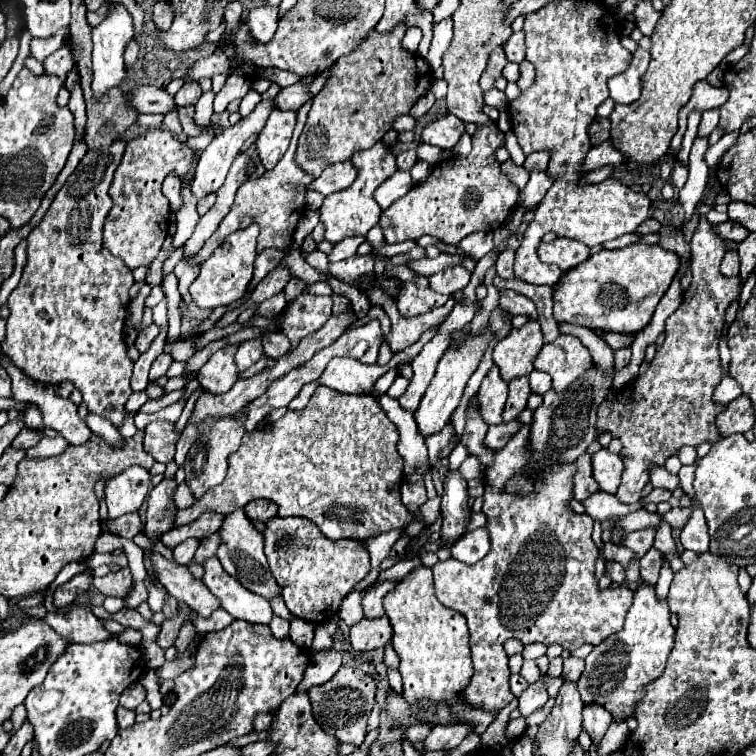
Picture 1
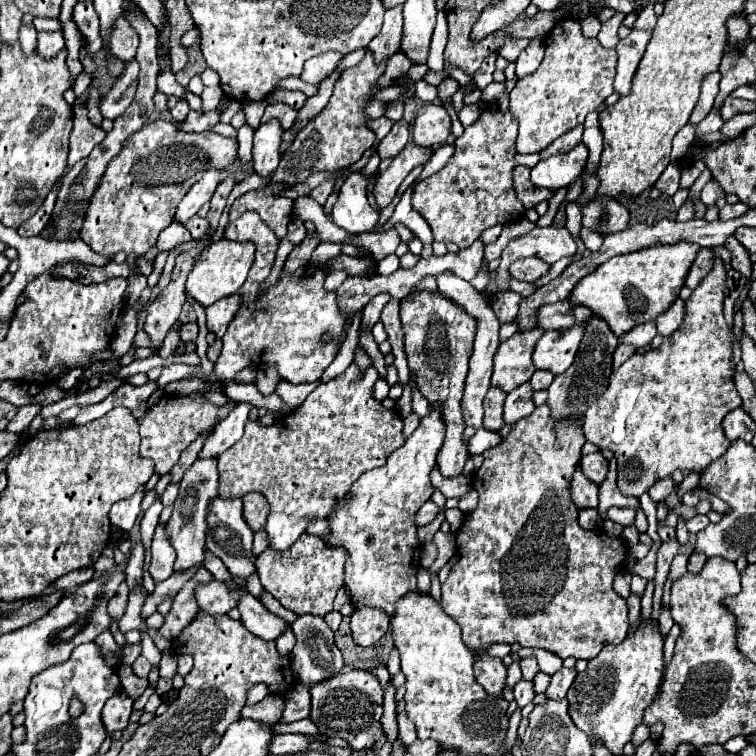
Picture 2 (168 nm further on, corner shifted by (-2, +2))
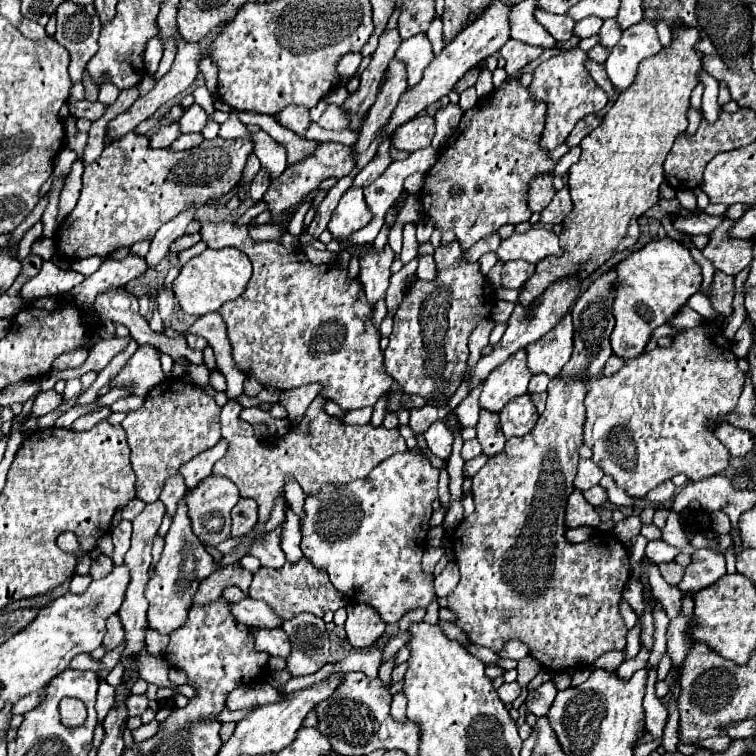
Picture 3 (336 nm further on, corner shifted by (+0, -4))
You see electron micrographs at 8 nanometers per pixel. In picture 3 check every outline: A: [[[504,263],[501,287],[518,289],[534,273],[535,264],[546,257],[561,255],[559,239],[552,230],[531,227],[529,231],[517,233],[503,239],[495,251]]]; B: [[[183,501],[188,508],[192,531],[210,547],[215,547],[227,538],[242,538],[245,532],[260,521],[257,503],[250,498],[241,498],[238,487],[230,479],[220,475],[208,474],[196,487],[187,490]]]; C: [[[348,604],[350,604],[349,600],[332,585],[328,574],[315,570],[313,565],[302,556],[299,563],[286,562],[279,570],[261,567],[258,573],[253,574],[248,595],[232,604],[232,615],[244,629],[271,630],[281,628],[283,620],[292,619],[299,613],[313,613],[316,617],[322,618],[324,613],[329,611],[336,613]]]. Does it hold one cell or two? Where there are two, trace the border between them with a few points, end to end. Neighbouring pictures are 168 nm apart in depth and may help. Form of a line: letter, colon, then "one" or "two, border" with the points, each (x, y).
A: two, border (504, 263), (507, 260), (522, 259), (534, 264)
B: two, border (240, 497), (230, 511), (231, 537)
C: two, border (246, 596), (252, 599), (263, 600), (282, 620)

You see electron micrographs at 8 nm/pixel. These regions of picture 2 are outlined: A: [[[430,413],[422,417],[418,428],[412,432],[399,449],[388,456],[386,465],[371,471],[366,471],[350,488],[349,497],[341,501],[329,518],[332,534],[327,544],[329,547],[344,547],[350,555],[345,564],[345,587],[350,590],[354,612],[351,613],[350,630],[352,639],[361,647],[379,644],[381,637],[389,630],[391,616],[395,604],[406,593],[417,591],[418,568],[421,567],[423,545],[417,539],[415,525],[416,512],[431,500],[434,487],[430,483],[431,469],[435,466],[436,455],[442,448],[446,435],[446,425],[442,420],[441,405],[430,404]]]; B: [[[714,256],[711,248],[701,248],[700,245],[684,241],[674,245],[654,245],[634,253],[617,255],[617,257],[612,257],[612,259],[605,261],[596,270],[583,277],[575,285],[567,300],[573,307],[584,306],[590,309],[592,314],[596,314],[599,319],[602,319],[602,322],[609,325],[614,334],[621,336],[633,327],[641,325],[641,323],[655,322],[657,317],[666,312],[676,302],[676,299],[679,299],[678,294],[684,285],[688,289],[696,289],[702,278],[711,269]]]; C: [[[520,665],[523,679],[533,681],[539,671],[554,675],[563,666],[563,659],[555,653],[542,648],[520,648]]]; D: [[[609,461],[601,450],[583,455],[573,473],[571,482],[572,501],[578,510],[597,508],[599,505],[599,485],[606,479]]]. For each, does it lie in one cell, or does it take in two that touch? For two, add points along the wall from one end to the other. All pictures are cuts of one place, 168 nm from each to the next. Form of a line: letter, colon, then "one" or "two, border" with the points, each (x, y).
A: two, border (354, 608), (374, 606), (383, 609), (391, 615)
B: two, border (700, 247), (685, 276), (685, 284)
C: two, border (521, 659), (531, 656), (537, 662), (540, 670)
D: two, border (579, 466), (588, 477), (598, 485)

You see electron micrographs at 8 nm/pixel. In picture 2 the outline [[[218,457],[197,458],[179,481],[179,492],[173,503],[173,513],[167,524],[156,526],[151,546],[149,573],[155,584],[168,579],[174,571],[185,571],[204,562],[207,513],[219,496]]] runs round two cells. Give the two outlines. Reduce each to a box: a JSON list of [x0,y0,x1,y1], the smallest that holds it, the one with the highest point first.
[[167,457,219,571],[149,524,176,584]]

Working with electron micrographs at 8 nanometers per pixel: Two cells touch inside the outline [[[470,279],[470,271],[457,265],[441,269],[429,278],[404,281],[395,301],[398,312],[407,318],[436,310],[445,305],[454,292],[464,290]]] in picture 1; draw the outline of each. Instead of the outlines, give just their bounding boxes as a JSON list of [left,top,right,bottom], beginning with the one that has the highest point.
[[429,265,470,295],[396,277,451,317]]

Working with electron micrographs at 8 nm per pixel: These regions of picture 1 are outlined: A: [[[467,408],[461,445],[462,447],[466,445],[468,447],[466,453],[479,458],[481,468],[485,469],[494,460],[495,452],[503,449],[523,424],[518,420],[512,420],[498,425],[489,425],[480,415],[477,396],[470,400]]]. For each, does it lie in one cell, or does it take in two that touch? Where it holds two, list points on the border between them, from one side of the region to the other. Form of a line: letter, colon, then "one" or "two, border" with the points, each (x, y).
A: two, border (489, 425), (482, 442), (494, 452)

